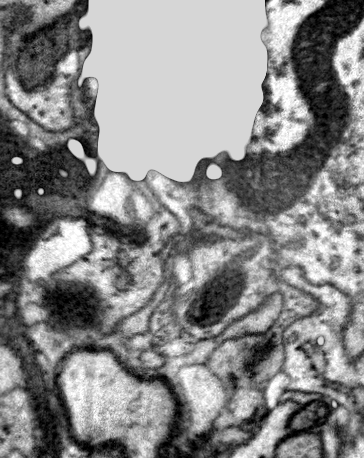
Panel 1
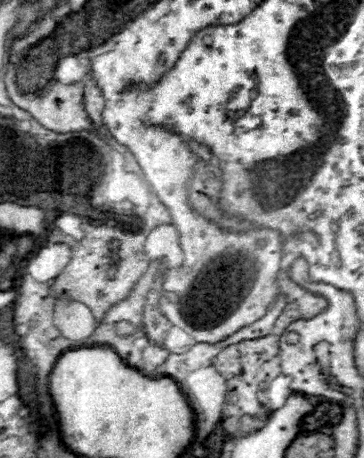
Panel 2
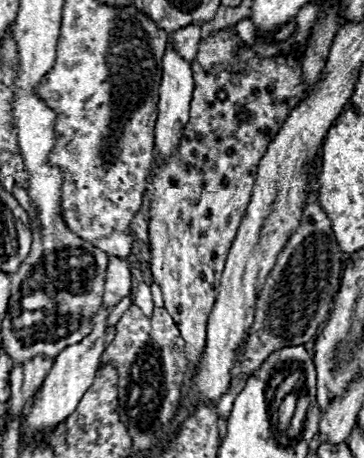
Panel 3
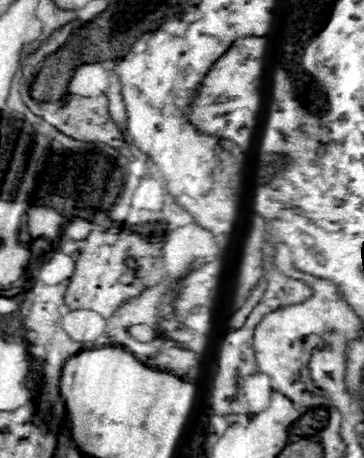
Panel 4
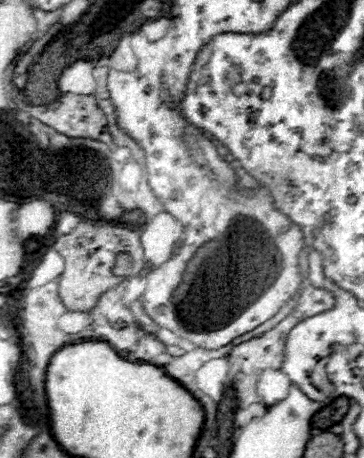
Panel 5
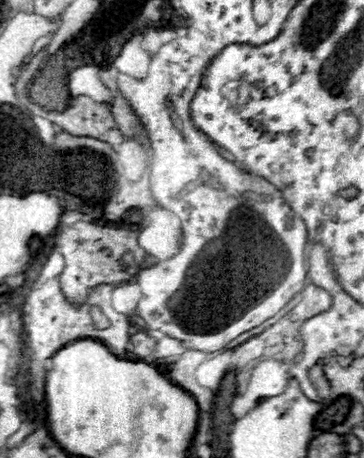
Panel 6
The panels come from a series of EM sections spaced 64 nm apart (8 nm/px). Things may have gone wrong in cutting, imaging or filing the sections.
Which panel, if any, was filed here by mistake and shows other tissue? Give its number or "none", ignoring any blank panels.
3

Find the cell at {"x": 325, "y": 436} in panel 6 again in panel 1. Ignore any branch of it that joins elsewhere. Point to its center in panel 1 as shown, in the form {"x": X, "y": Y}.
{"x": 293, "y": 456}

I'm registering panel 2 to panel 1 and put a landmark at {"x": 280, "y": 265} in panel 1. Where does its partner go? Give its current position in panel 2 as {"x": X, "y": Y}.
{"x": 276, "y": 266}

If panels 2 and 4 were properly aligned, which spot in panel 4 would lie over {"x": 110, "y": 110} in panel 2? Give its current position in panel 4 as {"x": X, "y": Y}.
{"x": 129, "y": 119}

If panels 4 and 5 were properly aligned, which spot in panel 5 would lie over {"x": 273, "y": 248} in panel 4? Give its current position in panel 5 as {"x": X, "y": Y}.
{"x": 300, "y": 260}

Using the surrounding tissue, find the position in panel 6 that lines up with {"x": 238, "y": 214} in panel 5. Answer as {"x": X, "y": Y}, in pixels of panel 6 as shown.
{"x": 238, "y": 216}

